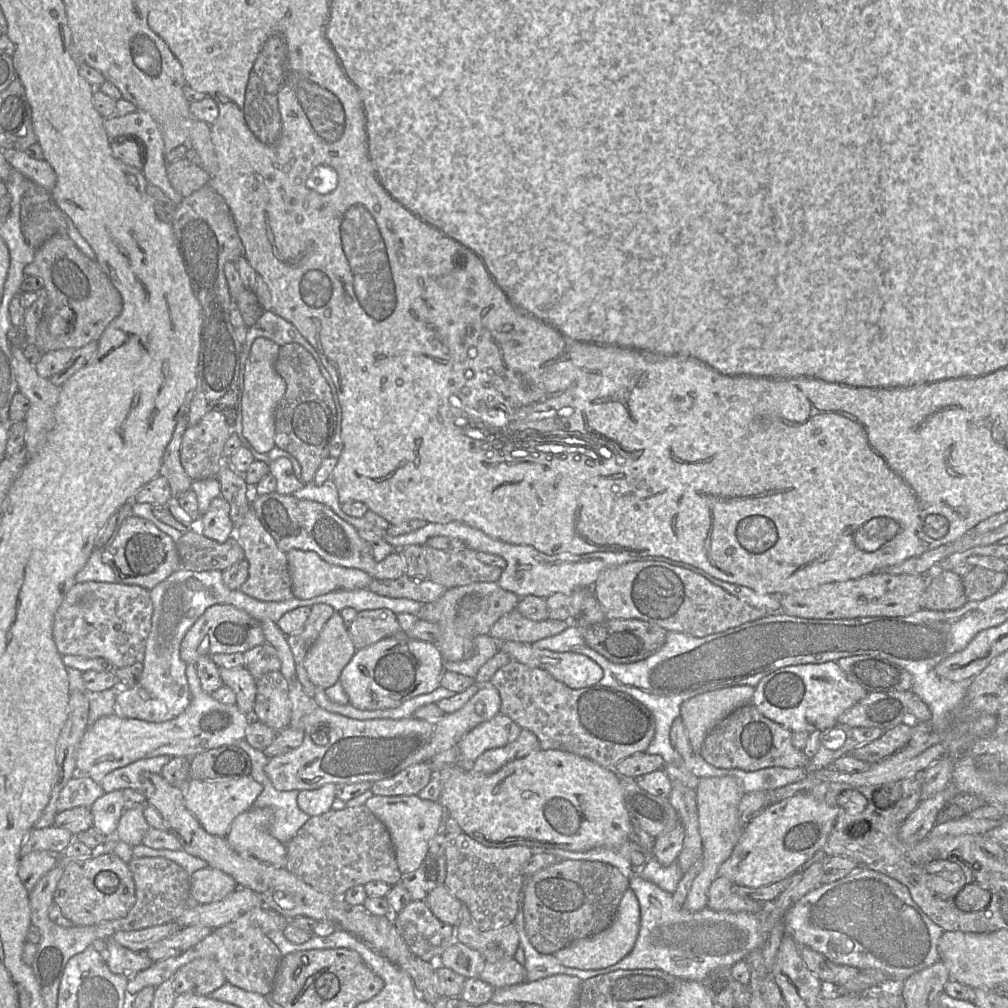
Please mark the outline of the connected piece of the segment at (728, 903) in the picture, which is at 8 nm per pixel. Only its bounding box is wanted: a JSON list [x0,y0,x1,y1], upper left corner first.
[706,875,765,914]

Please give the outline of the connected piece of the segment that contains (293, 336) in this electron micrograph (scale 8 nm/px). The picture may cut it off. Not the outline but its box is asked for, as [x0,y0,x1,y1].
[240,311,320,377]

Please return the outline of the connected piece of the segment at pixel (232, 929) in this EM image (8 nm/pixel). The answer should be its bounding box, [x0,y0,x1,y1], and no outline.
[126,906,289,997]

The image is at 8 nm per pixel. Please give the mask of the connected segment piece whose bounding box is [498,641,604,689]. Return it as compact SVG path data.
M498 642L500 651L532 668L550 673L556 680L572 689L590 687L599 683L603 669L588 656L576 652L554 652L535 648L532 643Z

